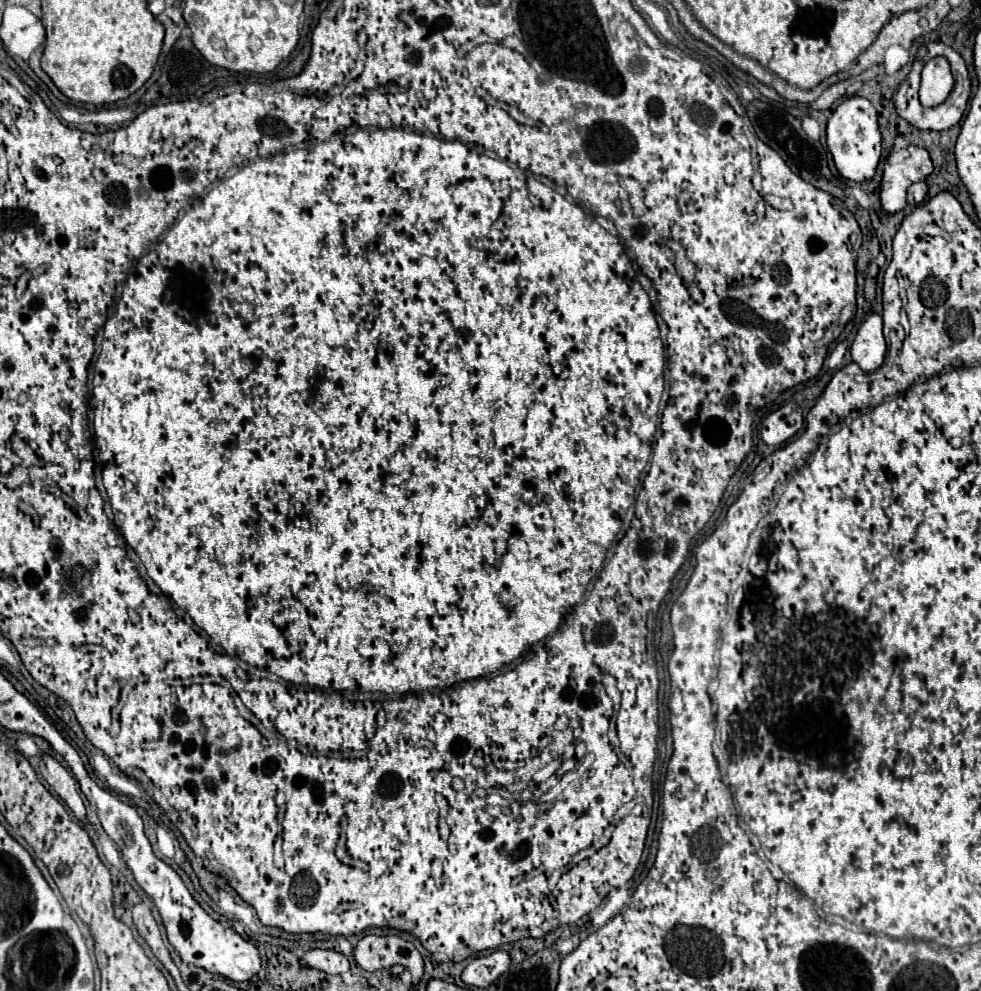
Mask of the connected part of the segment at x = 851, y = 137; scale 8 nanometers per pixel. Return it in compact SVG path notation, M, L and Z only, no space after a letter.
M853 95L837 105L827 123L827 145L837 171L845 179L867 181L875 175L881 157L881 133L877 127L877 111L865 97Z

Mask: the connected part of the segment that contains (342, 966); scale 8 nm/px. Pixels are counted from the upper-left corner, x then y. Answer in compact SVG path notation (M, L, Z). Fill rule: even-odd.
M313 949L313 951L307 951L301 957L301 961L303 961L303 965L321 969L321 971L325 971L329 975L341 975L341 973L351 969L347 957L337 953L337 951L331 951L331 949Z

